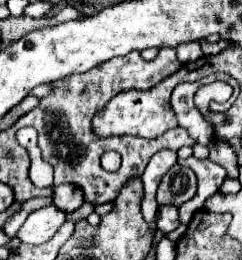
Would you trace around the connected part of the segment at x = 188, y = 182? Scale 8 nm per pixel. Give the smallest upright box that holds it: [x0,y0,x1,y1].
[156,165,196,205]

